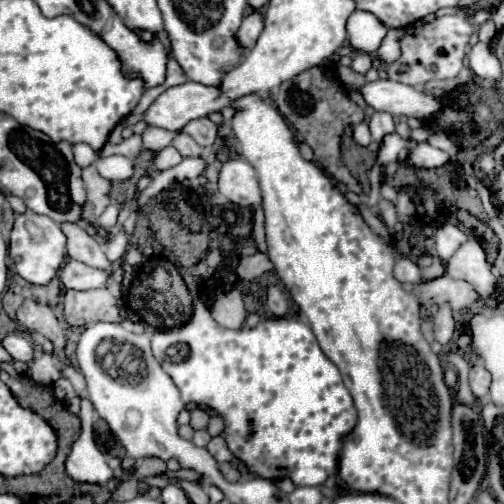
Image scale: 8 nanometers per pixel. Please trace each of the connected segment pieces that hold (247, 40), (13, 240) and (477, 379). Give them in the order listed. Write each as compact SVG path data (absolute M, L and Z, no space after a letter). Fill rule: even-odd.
M252 11L250 15L244 17L236 37L238 37L240 45L244 45L244 49L250 51L258 39L258 35L262 33L262 29L264 29L264 15L260 11Z
M24 213L16 217L10 235L10 257L14 261L16 273L24 277L28 283L48 285L56 277L64 261L64 251L66 251L66 237L56 221L38 213Z
M476 363L470 369L470 389L476 399L482 399L488 395L490 389L490 373L484 369L484 365Z

